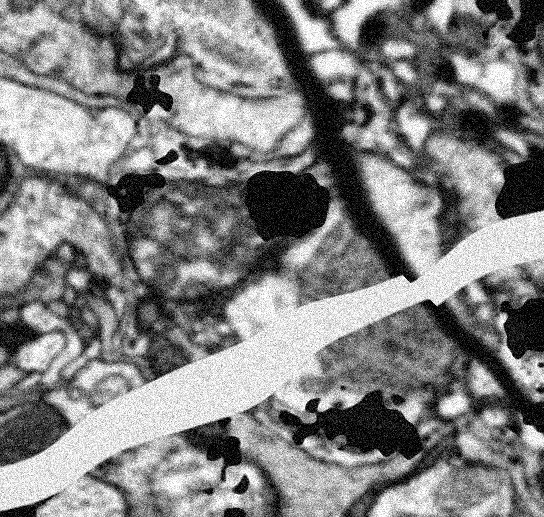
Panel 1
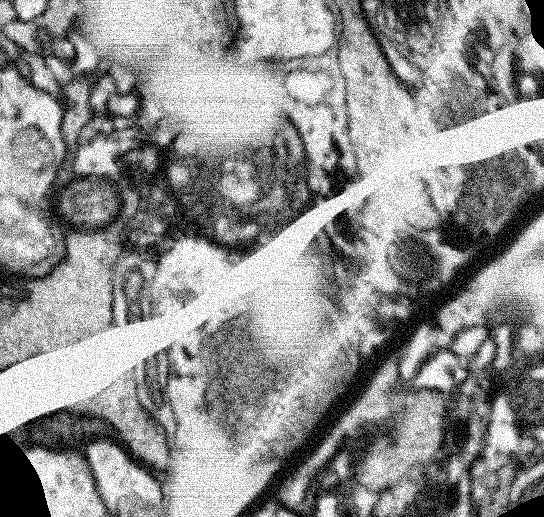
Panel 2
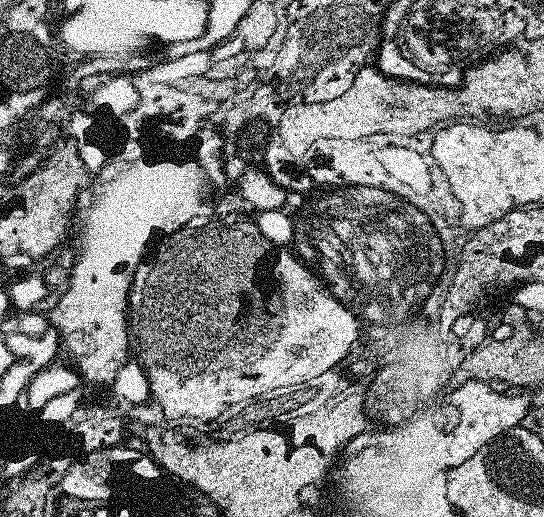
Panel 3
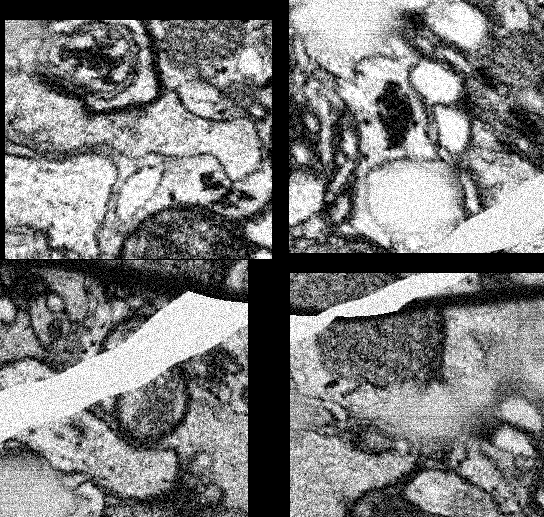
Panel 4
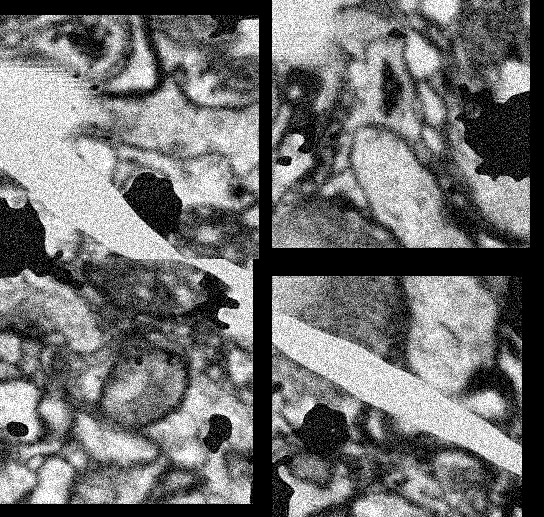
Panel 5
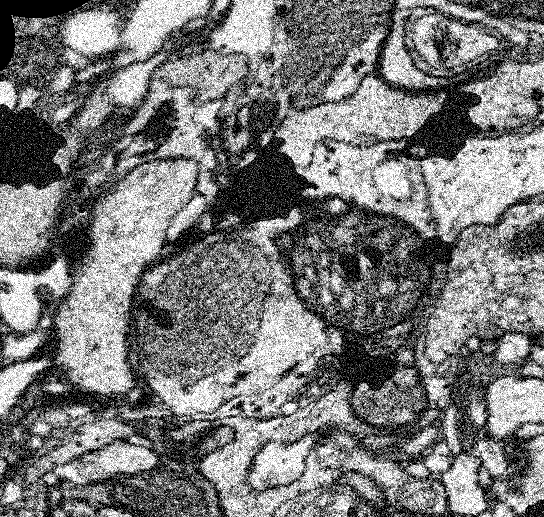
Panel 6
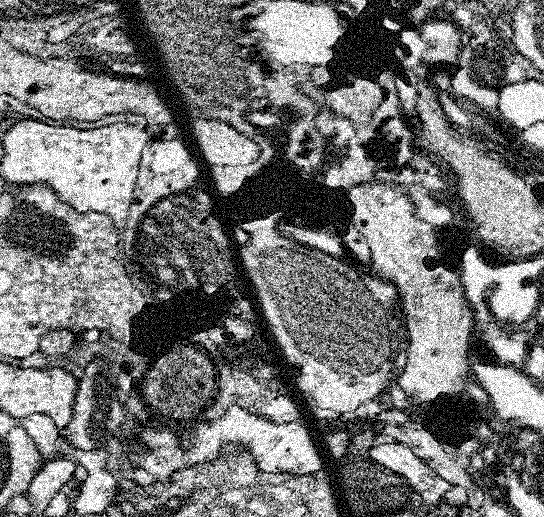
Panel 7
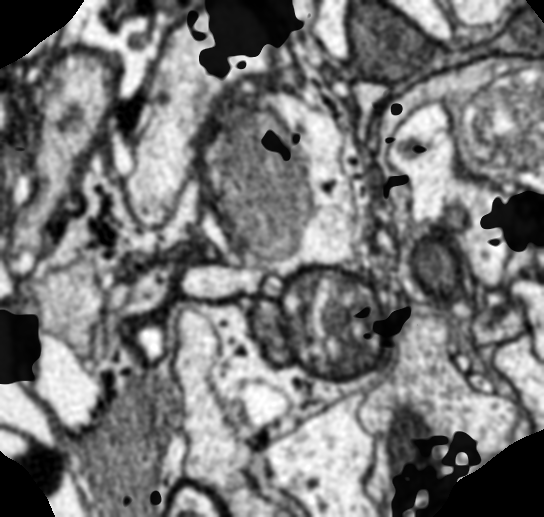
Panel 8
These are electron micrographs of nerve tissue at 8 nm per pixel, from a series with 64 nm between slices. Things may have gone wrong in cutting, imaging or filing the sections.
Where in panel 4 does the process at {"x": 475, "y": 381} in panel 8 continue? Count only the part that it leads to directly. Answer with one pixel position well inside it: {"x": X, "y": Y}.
{"x": 5, "y": 311}

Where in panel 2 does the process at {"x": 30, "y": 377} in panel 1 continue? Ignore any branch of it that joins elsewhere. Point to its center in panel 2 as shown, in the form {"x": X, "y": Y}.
{"x": 41, "y": 78}

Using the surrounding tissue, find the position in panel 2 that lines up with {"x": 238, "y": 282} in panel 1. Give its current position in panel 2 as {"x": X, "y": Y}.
{"x": 219, "y": 241}

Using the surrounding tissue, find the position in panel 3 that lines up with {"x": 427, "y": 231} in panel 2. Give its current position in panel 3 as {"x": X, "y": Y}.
{"x": 279, "y": 120}

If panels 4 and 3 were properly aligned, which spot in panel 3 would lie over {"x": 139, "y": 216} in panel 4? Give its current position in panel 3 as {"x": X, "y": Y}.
{"x": 406, "y": 192}

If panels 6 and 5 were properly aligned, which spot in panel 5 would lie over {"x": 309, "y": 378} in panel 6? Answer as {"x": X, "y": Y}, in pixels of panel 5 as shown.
{"x": 226, "y": 352}

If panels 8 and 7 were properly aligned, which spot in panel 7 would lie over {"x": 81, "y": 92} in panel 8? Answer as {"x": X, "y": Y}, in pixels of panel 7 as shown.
{"x": 510, "y": 218}

